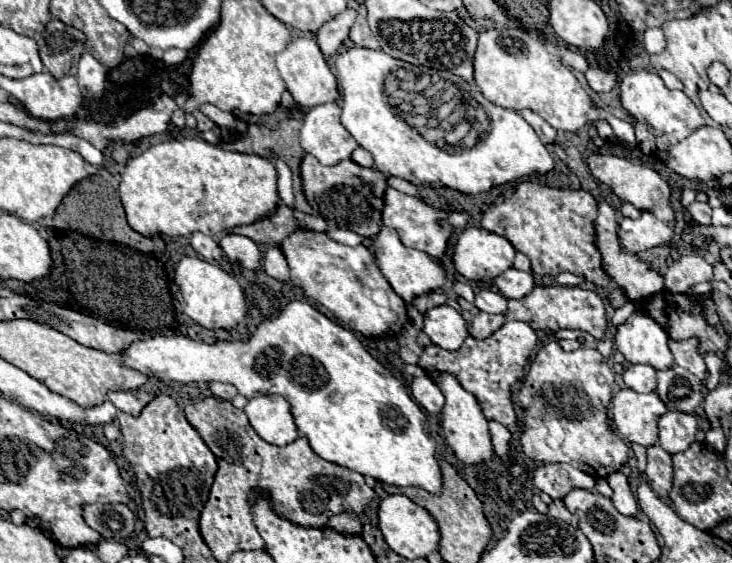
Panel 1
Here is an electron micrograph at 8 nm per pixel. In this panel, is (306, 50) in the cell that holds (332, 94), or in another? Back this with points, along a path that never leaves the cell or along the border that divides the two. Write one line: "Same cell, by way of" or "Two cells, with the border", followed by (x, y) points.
Same cell, by way of (321, 92)

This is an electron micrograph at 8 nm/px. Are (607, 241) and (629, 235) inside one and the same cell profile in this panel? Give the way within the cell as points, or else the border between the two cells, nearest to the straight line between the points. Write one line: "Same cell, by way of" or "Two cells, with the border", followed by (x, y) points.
Two cells, with the border (619, 218), (620, 225), (618, 230), (618, 238), (620, 246), (624, 250), (626, 250), (626, 252), (638, 255)

